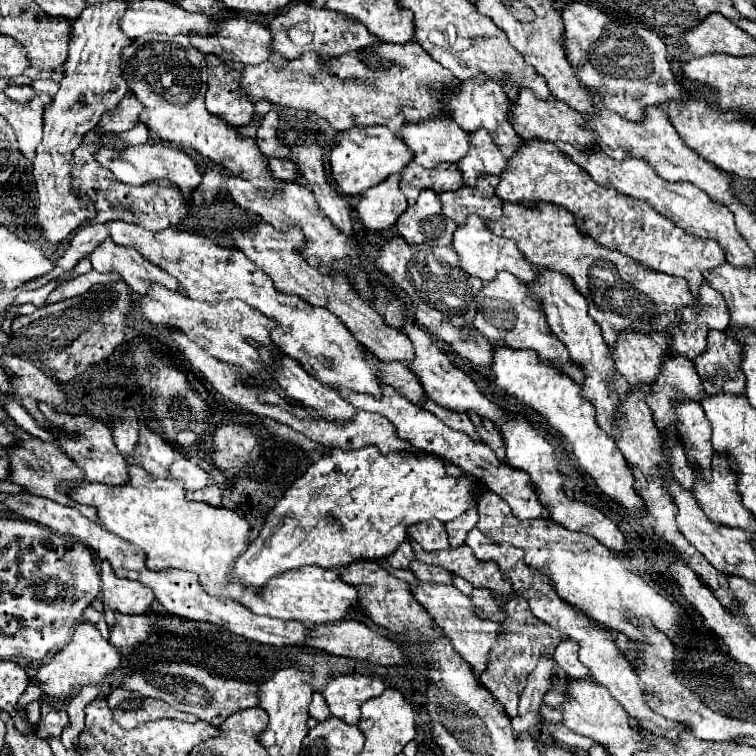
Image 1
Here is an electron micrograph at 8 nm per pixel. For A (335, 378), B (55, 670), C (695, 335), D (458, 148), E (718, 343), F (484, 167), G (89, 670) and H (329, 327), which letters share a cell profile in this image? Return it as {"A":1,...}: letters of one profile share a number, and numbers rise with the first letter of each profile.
{"A":1,"B":2,"C":3,"D":4,"E":5,"F":6,"G":2,"H":1}

